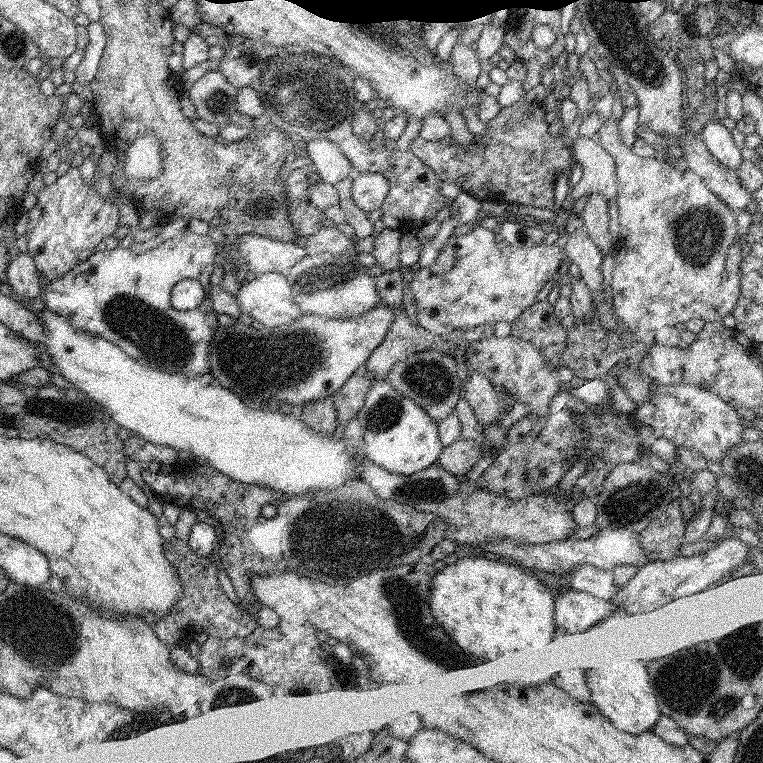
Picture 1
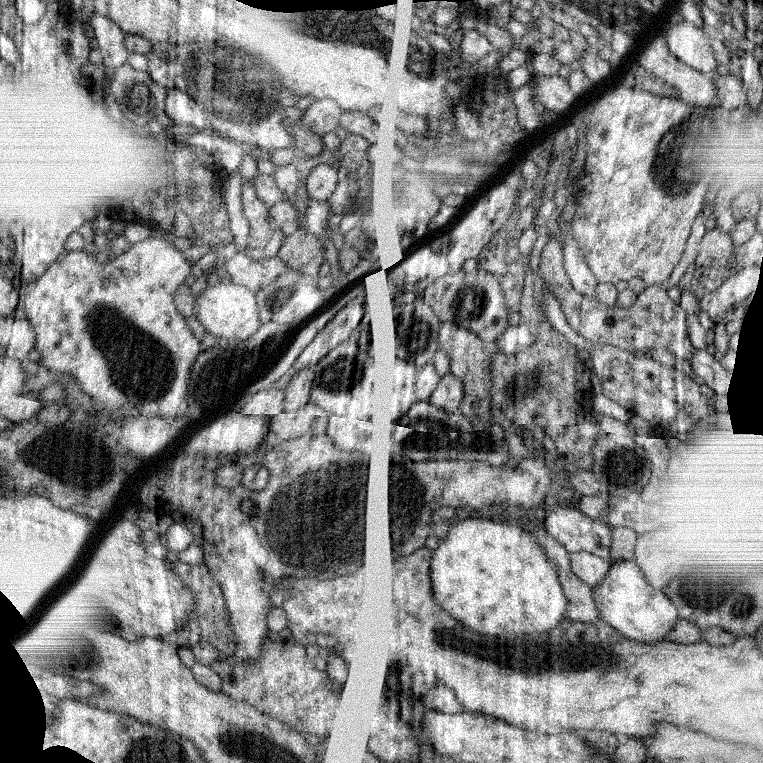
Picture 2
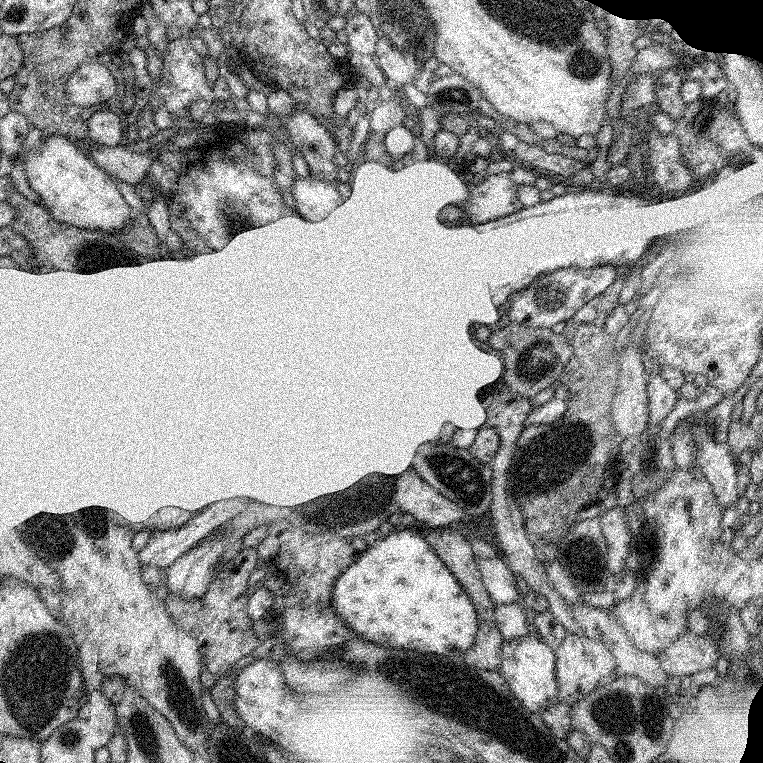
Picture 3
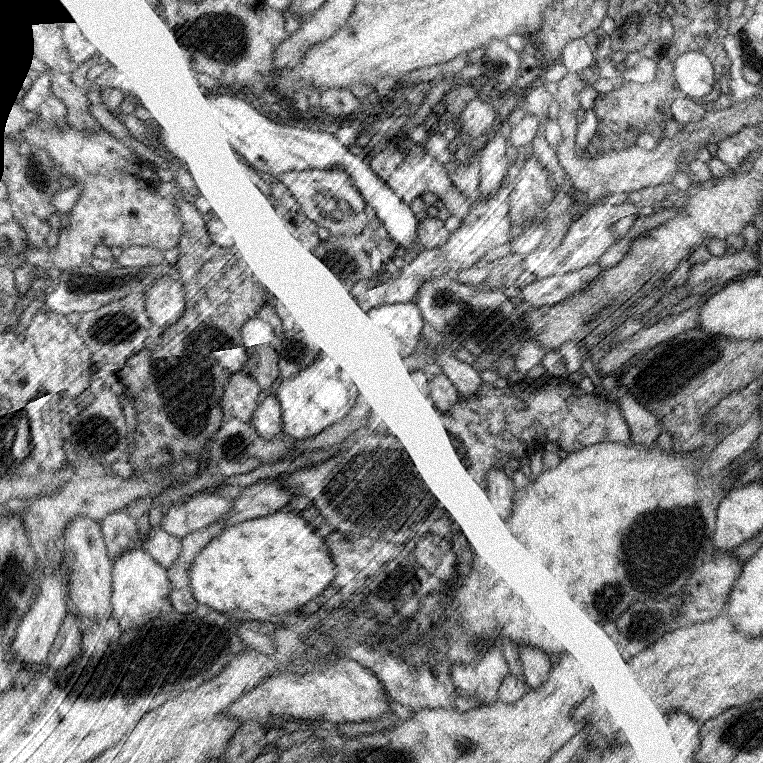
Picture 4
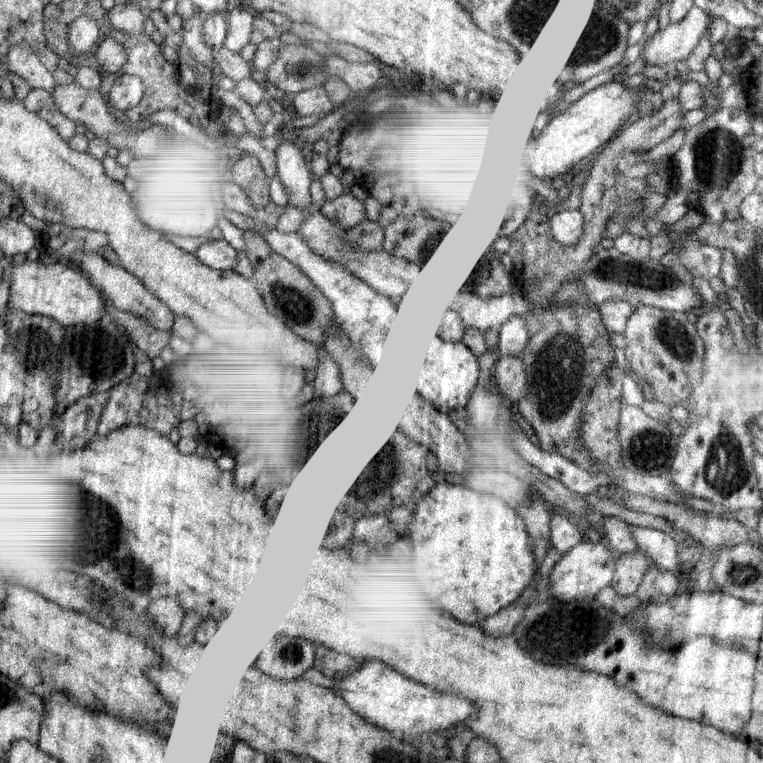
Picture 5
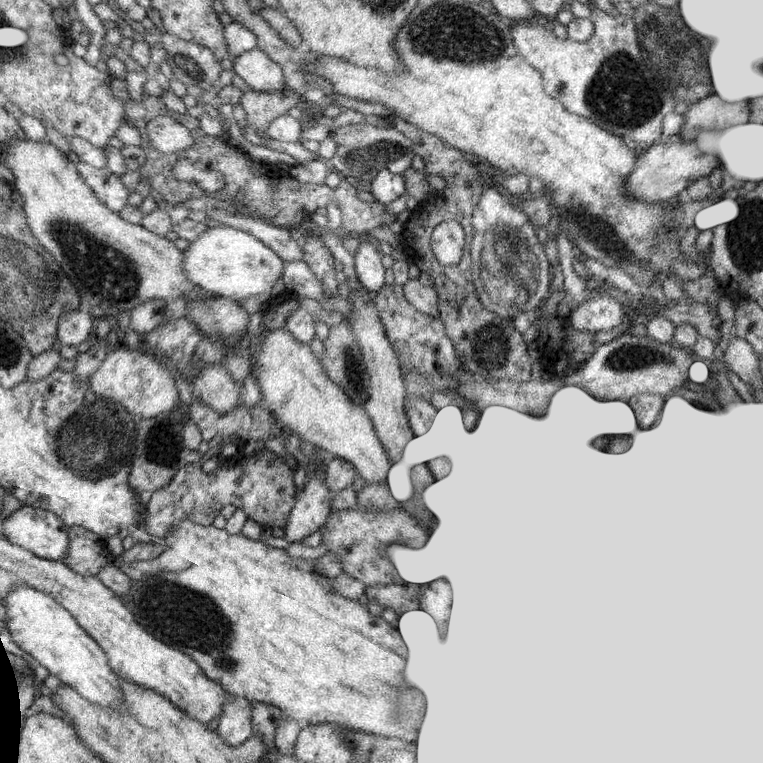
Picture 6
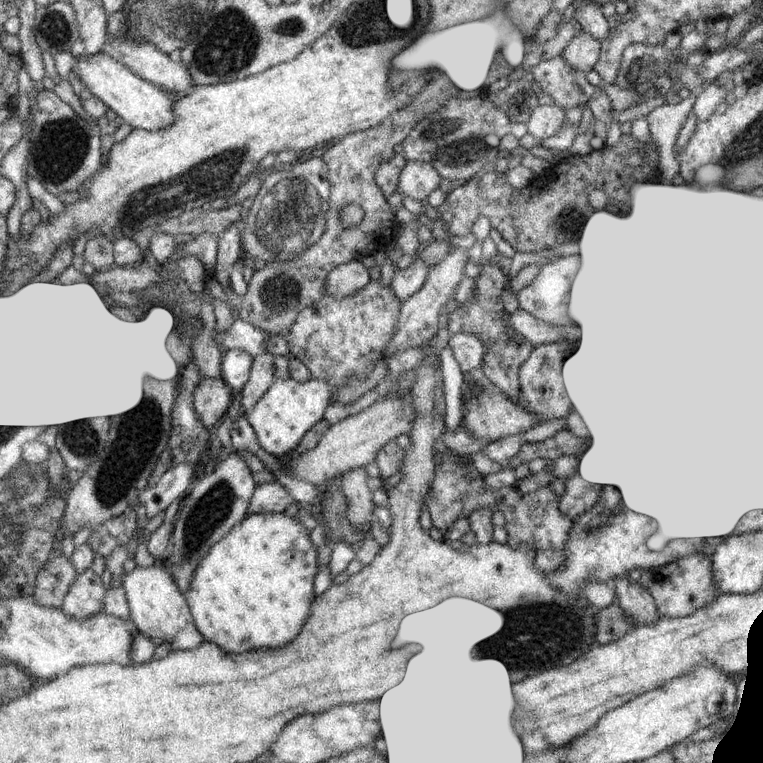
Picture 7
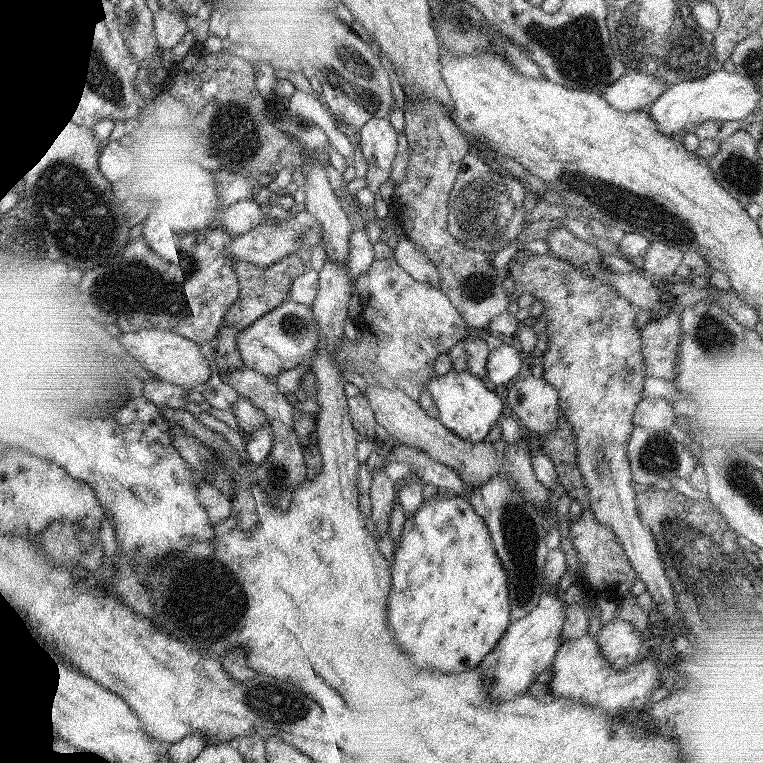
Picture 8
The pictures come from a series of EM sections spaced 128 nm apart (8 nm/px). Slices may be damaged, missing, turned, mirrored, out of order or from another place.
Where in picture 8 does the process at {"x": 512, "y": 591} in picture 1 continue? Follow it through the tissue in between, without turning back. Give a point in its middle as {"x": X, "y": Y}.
{"x": 452, "y": 604}

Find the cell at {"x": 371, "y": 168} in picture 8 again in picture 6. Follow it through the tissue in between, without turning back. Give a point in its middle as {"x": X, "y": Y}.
{"x": 386, "y": 188}

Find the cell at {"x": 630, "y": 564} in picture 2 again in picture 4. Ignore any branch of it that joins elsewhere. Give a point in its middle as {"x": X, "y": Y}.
{"x": 139, "y": 589}

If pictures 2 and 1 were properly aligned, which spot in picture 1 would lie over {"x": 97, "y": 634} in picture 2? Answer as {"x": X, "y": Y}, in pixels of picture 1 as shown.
{"x": 99, "y": 630}

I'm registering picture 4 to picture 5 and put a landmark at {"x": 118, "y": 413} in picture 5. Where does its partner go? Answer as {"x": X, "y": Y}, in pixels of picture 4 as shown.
{"x": 616, "y": 436}

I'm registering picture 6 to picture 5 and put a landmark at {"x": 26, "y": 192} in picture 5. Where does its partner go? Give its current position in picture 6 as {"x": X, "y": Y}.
{"x": 86, "y": 268}

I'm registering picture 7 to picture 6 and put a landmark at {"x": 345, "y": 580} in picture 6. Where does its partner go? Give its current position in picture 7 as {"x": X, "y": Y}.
{"x": 370, "y": 555}

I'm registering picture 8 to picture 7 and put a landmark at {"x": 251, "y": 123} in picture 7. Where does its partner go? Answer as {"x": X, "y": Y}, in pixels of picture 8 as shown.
{"x": 549, "y": 129}

